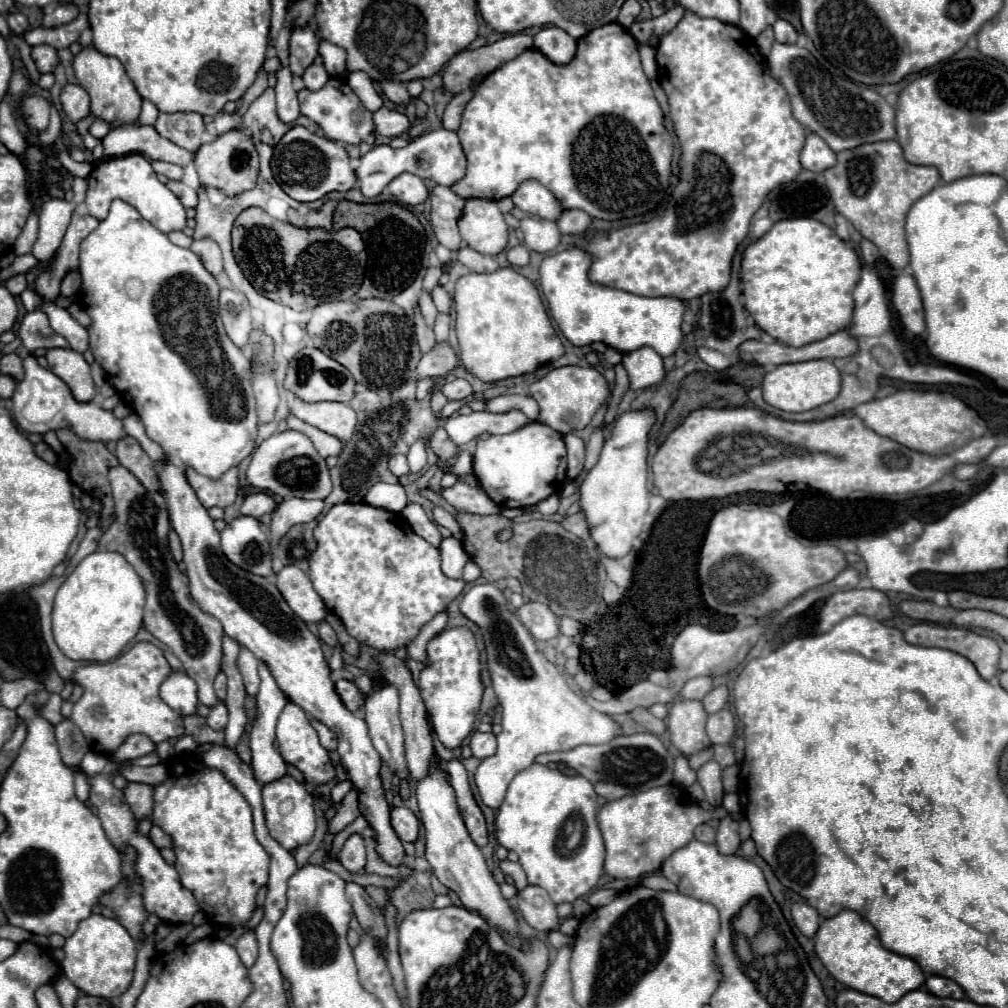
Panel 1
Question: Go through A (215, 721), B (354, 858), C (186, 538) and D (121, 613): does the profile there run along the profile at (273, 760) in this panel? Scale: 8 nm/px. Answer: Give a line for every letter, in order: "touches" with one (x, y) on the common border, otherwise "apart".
A: apart
B: apart
C: touches (275, 680)
D: apart

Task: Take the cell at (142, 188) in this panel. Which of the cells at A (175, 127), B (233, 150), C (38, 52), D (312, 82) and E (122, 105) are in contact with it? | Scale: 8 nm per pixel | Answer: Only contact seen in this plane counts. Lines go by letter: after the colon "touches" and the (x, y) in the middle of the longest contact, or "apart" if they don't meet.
A: apart
B: apart
C: apart
D: apart
E: apart

